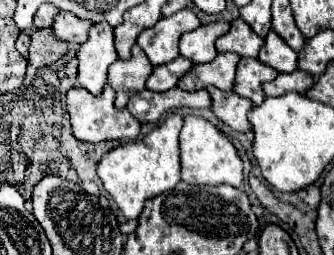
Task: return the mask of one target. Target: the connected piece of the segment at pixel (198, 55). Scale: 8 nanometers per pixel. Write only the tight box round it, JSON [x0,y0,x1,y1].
[180,22,230,64]

